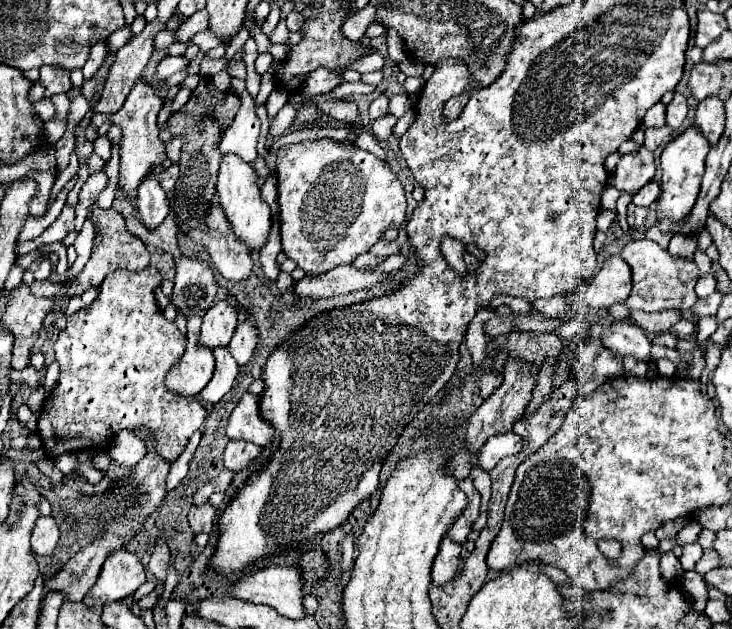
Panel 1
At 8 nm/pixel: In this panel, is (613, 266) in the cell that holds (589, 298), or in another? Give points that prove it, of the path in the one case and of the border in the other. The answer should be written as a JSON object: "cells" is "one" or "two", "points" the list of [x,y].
{"cells":"one","points":[[601,285]]}

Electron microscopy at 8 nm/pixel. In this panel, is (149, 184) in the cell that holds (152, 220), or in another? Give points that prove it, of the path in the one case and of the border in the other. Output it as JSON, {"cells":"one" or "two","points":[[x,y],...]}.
{"cells":"one","points":[[161,212]]}

